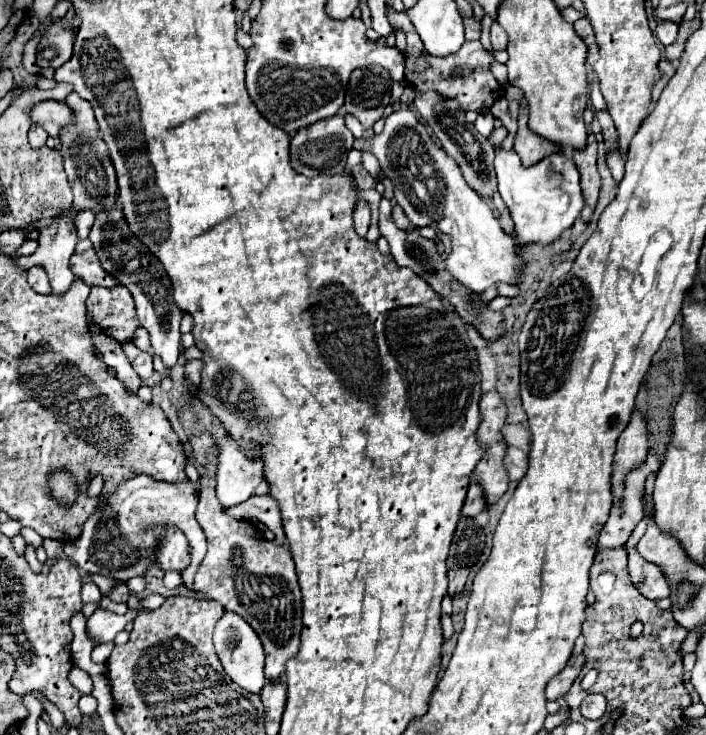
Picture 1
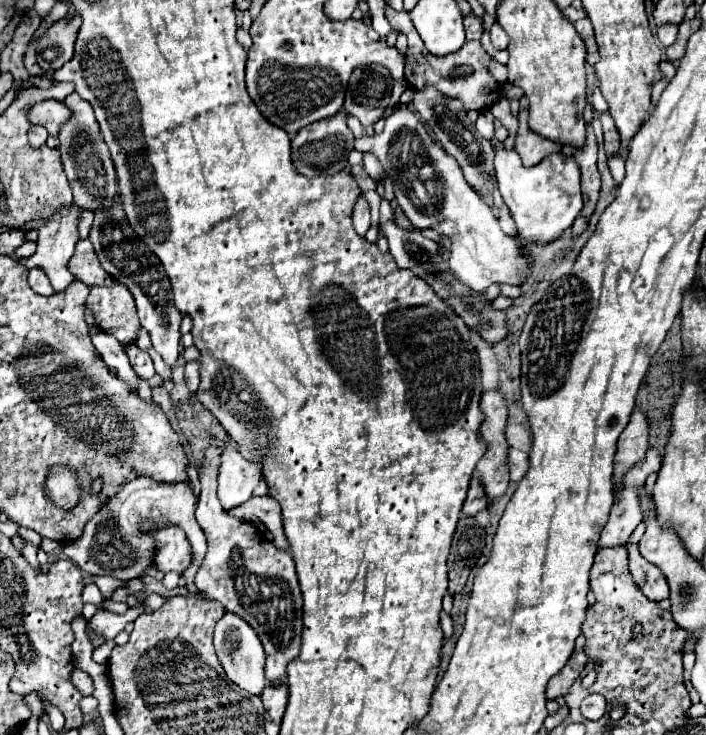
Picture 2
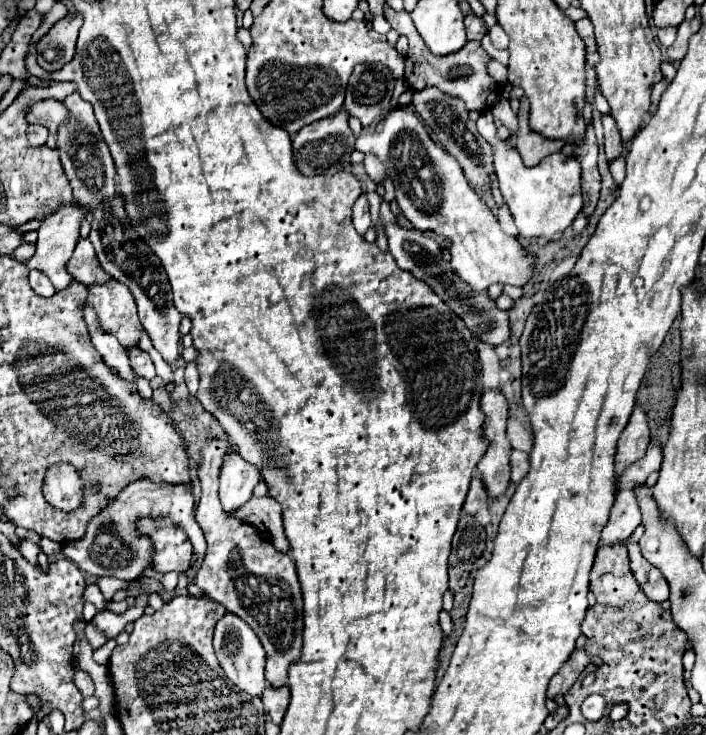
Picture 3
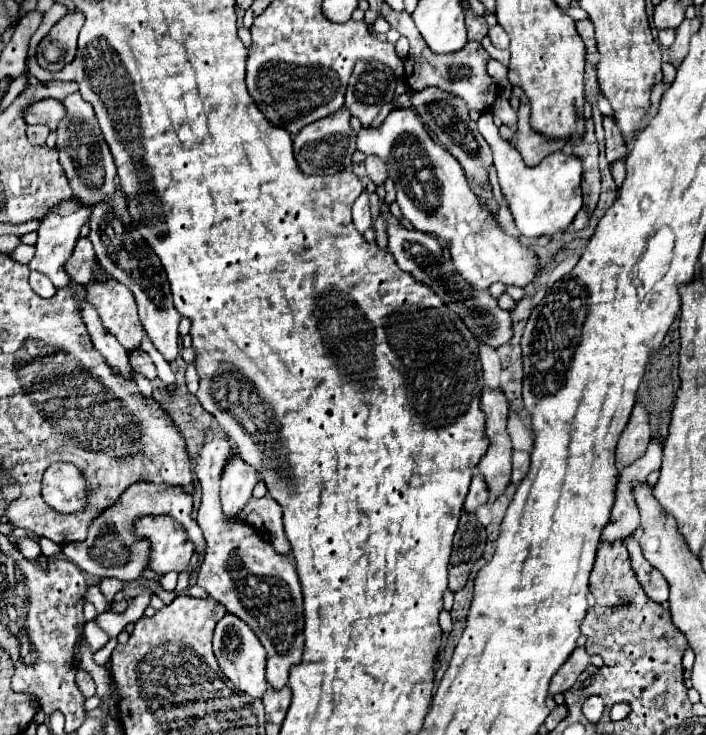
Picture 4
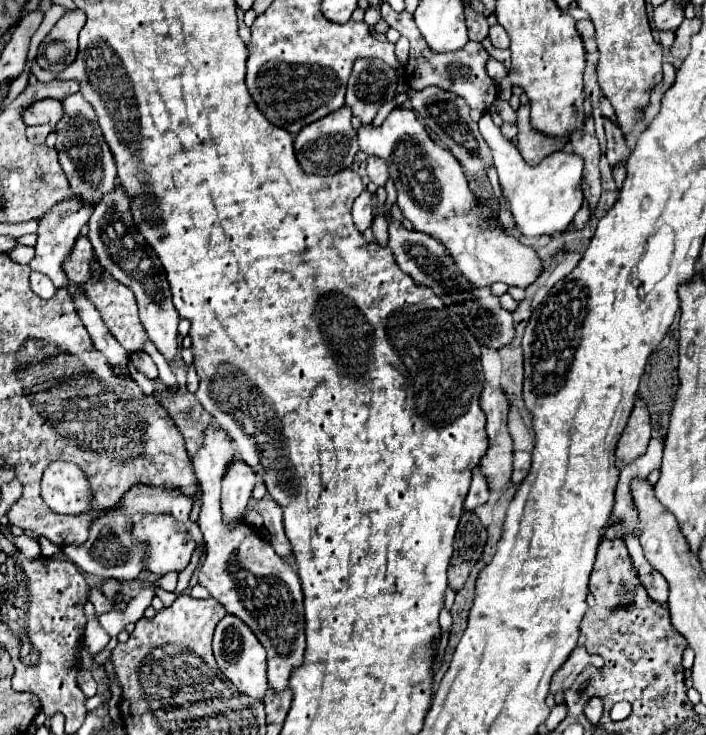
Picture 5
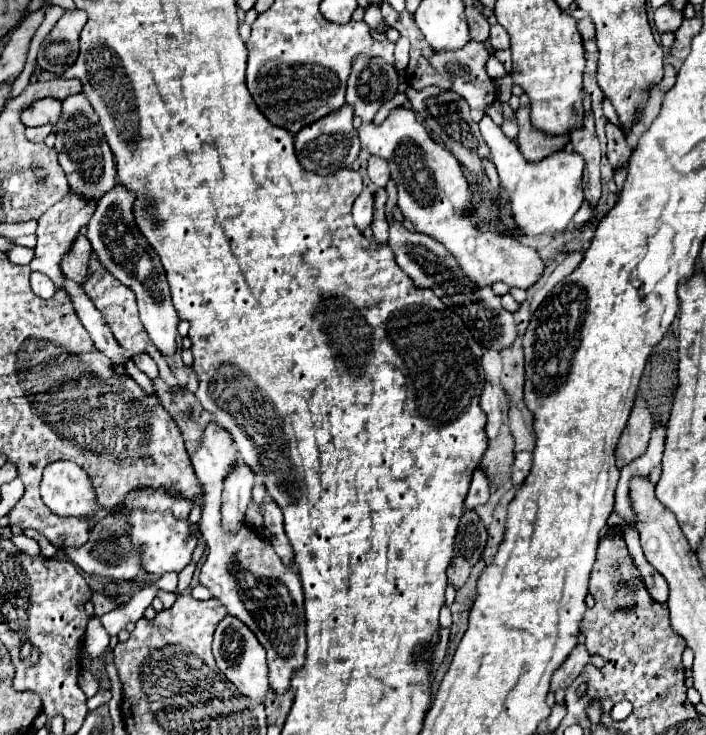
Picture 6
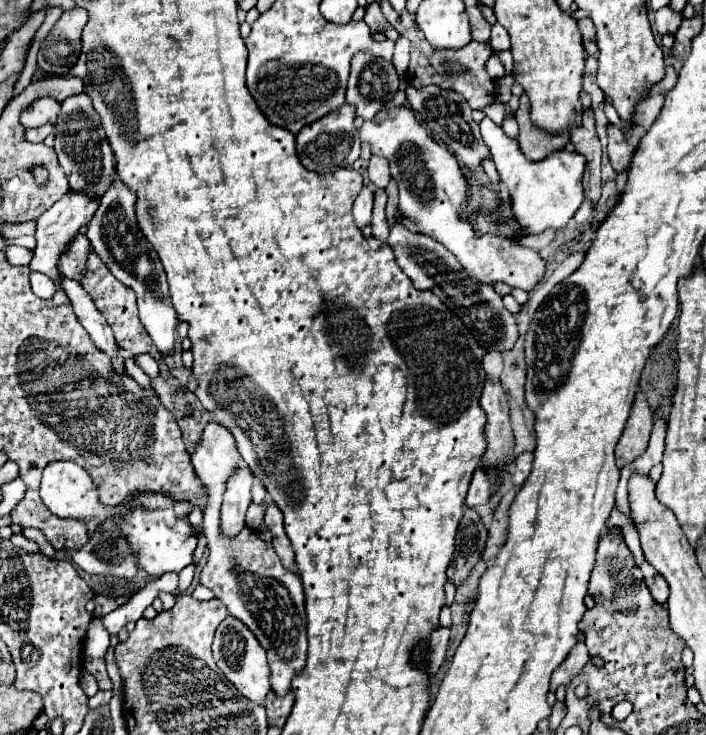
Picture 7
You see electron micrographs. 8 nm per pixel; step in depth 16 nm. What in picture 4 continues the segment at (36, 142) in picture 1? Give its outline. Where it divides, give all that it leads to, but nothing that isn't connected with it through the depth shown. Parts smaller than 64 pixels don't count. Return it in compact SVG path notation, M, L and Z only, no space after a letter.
M28 126L28 140L34 144L34 146L42 146L46 142L46 136L48 136L48 128L46 126Z

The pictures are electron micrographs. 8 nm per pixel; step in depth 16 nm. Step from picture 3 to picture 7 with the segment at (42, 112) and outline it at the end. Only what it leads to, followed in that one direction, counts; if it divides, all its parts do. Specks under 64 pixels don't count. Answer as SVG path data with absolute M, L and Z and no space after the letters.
M40 98L20 114L20 122L26 128L36 128L42 124L56 124L58 116L60 116L60 102L54 98Z

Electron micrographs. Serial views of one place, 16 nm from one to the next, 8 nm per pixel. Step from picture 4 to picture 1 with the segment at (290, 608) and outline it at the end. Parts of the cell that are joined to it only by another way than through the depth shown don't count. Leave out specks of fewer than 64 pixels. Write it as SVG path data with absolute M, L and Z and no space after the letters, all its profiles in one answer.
M218 450L210 454L210 464L200 478L202 500L196 516L208 538L208 552L196 570L194 590L202 598L216 600L226 610L240 614L256 630L266 652L266 678L274 680L284 676L284 662L288 656L294 656L300 646L302 594L294 572L294 560L286 546L260 538L250 522L240 522L220 512L218 500L212 498L216 486L216 454Z

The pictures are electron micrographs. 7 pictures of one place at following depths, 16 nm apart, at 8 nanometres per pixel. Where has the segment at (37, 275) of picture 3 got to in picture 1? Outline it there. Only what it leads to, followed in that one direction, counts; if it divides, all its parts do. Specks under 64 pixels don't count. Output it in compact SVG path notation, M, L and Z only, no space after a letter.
M32 266L26 270L28 276L28 284L40 292L40 294L50 294L50 284L48 284L48 274L42 266Z

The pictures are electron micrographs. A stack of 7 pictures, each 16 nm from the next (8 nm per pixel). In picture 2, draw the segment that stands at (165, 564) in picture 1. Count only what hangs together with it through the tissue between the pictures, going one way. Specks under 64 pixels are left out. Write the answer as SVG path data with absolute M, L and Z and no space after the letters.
M162 526L156 534L154 562L162 572L184 572L190 566L190 544L184 532L176 526Z

